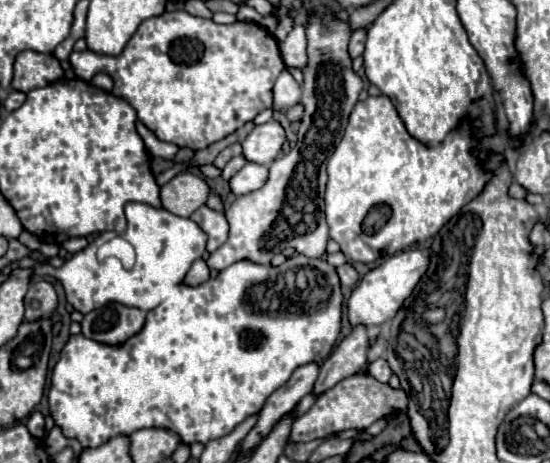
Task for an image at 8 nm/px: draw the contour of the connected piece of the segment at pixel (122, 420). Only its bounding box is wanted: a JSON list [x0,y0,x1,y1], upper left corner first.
[47,255,343,447]

